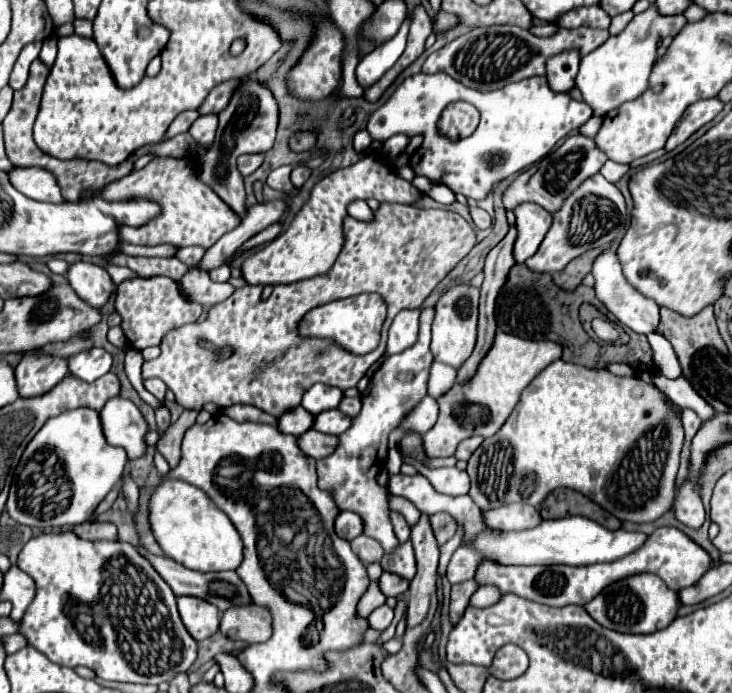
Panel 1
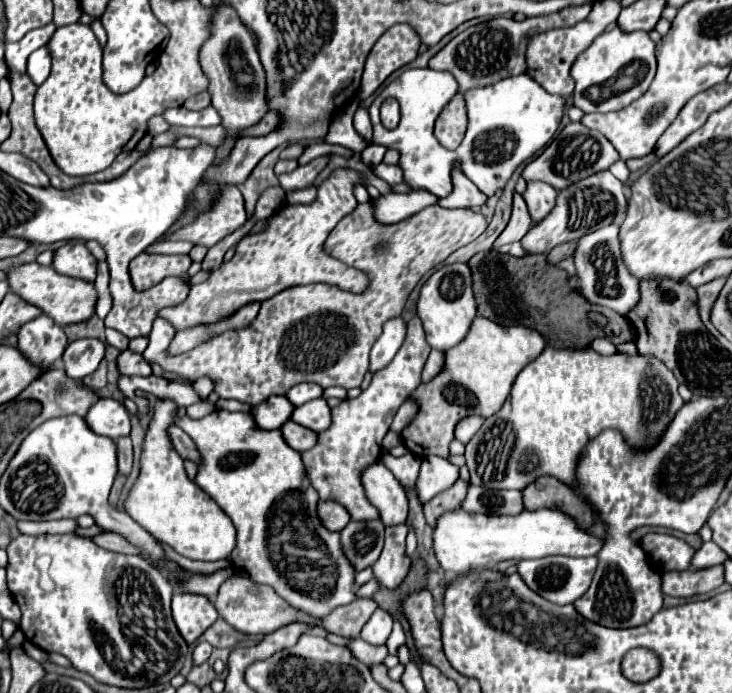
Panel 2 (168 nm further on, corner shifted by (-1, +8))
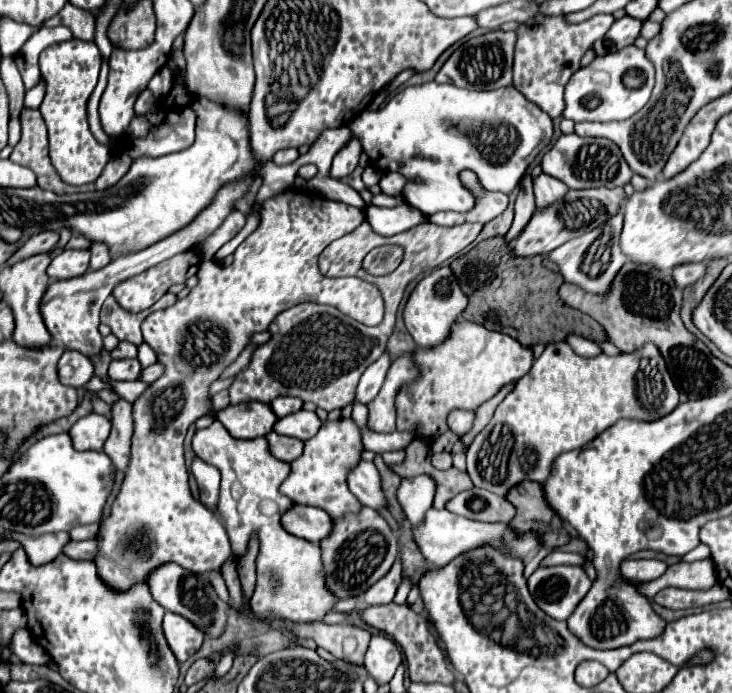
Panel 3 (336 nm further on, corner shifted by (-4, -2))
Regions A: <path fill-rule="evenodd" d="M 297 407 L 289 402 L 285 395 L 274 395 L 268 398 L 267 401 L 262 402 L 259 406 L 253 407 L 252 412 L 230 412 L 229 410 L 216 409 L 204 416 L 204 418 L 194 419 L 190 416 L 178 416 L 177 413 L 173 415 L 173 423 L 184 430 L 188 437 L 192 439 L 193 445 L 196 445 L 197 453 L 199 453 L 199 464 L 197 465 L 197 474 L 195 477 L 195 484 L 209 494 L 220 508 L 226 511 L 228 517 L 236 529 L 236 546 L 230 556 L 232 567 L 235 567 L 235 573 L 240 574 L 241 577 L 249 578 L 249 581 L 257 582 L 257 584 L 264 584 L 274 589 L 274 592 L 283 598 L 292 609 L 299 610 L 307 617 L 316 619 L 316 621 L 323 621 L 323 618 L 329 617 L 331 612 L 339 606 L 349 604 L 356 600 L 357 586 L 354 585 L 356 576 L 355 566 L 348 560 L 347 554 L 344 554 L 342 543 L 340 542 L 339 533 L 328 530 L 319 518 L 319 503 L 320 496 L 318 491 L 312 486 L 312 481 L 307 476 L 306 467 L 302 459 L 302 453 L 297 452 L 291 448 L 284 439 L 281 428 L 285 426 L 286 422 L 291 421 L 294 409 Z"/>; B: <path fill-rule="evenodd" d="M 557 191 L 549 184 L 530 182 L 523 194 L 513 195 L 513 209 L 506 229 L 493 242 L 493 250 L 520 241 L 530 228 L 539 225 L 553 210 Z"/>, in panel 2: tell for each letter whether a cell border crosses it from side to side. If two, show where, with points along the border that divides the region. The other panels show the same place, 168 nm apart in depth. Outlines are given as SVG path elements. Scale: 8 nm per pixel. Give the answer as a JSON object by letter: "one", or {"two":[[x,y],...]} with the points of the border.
{"A":{"two":[[251,412],[255,423],[259,427],[268,430],[280,429]]},"B":{"two":[[521,194],[531,220],[531,226]]}}

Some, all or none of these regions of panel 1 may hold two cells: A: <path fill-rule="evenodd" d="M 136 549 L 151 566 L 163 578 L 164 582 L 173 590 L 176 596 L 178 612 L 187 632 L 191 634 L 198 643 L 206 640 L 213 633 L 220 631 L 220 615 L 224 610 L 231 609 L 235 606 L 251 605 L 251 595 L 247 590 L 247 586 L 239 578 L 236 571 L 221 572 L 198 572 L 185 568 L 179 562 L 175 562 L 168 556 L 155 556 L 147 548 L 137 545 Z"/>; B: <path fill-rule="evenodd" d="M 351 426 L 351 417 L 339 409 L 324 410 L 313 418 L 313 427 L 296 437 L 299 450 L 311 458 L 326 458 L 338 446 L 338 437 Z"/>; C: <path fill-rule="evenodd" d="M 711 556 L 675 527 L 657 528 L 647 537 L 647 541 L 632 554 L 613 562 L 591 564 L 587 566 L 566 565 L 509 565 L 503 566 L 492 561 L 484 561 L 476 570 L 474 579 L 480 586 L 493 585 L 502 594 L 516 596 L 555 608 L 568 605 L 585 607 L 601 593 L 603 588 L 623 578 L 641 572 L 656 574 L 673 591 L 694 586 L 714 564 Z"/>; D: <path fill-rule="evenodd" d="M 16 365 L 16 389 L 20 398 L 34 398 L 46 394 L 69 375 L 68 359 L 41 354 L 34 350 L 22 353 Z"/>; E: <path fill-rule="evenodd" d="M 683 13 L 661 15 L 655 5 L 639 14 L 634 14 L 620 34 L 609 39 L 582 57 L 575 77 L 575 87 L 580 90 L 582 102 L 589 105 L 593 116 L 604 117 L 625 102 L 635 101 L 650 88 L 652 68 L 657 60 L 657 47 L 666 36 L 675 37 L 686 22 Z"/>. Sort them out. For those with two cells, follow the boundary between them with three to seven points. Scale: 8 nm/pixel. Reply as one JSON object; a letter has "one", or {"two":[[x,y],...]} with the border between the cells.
{"A":{"two":[[176,597],[178,595],[199,597],[212,604],[220,613]]},"B":{"two":[[311,429],[324,433],[337,437]]},"C":"one","D":"one","E":"one"}

